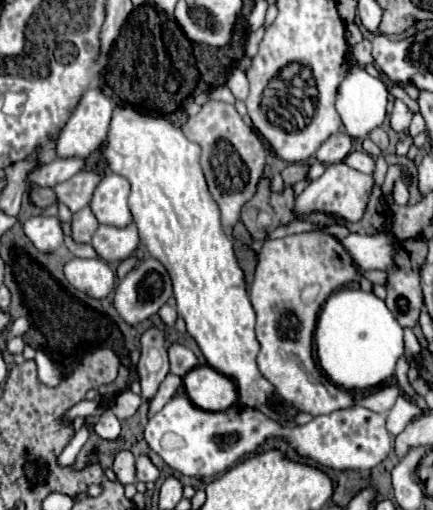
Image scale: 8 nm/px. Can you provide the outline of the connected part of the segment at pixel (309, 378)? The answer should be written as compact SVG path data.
M298 233L266 241L259 252L254 278L249 286L256 311L256 339L260 343L258 369L274 385L276 393L300 411L326 415L354 405L350 391L330 383L316 369L312 339L322 303L338 287L358 281L356 265L336 237L326 233Z

